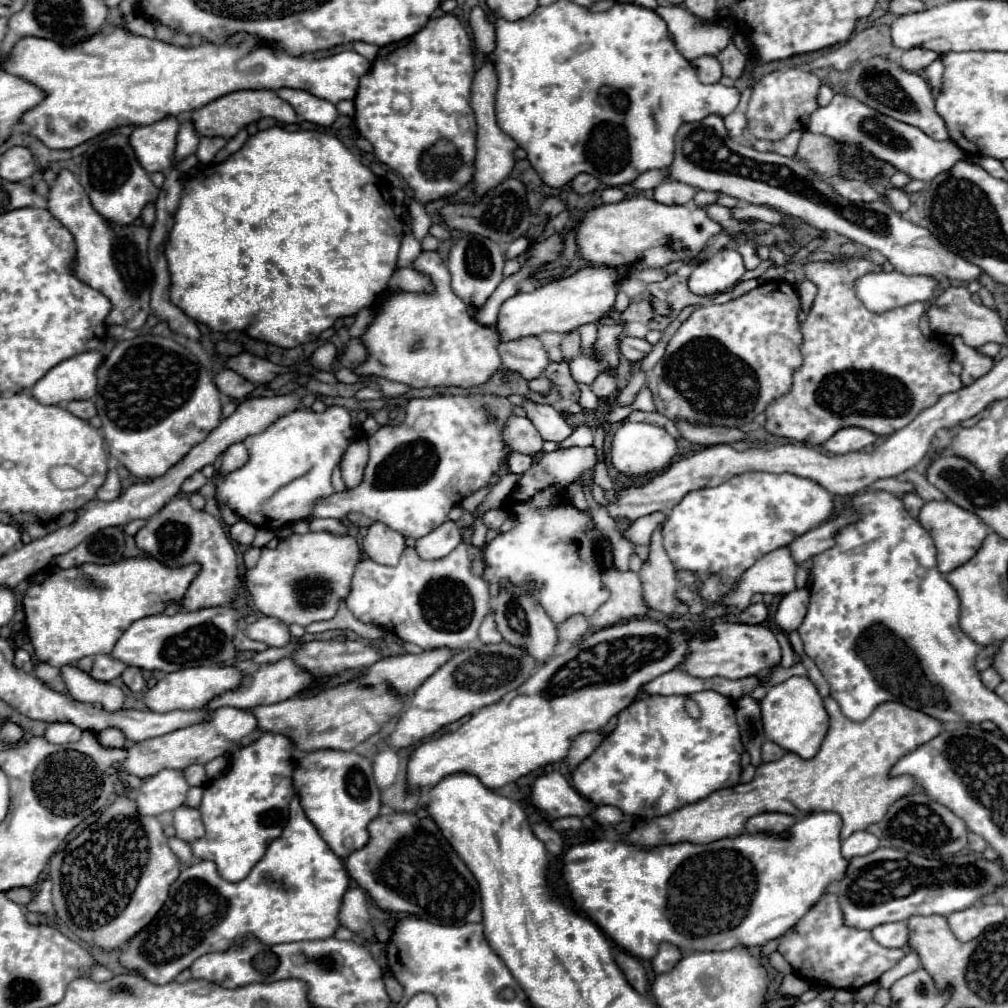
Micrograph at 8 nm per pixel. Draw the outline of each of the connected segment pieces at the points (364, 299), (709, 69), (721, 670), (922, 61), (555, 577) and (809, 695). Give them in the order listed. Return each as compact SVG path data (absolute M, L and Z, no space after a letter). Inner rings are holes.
M280 126L260 130L252 134L246 144L234 152L226 162L205 168L204 174L186 179L183 184L180 206L174 214L174 226L170 230L164 256L170 260L168 270L172 278L170 302L178 306L194 322L206 324L216 332L244 332L250 338L270 342L280 348L296 348L300 344L316 340L326 328L330 328L338 318L354 316L362 308L372 306L376 296L386 290L386 282L396 270L398 250L402 240L402 222L394 216L394 206L380 190L378 178L372 170L362 164L336 136L316 132L316 130L298 130L288 132Z
M700 56L700 58L692 60L692 66L698 70L696 72L698 78L706 84L720 82L720 78L722 78L722 68L714 56Z
M666 620L670 628L688 628L688 630L698 630L704 626L710 626L714 630L714 636L704 636L704 634L694 634L690 640L690 658L682 666L688 674L698 676L698 678L746 678L752 674L760 674L764 670L772 670L774 666L780 666L782 650L780 644L774 636L774 632L766 624L730 624L730 622L700 622L694 624L690 620Z
M910 48L910 50L904 50L900 64L902 64L902 68L906 68L910 72L918 72L918 70L926 68L930 62L934 62L936 58L940 58L938 52L924 50L924 48Z
M594 446L544 452L536 464L534 456L530 454L508 454L508 472L520 474L520 478L504 500L502 508L516 518L516 526L492 538L484 548L484 578L490 584L492 596L498 596L498 590L502 590L500 580L508 580L512 586L534 584L534 600L538 600L538 604L556 624L574 614L590 618L608 600L610 592L602 582L604 568L598 554L594 554L600 552L600 544L592 538L588 546L578 538L582 532L594 528L594 518L588 510L576 508L566 498L570 484L580 484L586 488L594 482L596 464L598 454ZM554 498L560 498L560 502L552 504Z
M792 676L782 684L768 690L768 694L760 700L762 706L762 724L768 740L778 742L788 752L796 752L802 758L816 756L822 740L828 732L828 714L822 704L822 696L808 676Z

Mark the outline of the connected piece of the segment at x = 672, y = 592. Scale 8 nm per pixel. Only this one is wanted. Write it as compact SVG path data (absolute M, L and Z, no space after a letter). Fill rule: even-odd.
M656 530L650 544L650 562L642 566L640 582L646 604L664 618L684 618L688 614L688 604L676 594L680 582L674 572L674 564L662 548L660 530Z

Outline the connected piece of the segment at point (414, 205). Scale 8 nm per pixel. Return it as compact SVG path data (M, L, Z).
M412 200L410 202L410 216L412 216L412 234L414 234L414 238L422 240L428 234L430 226L432 226L430 214L426 212L426 208L420 202Z

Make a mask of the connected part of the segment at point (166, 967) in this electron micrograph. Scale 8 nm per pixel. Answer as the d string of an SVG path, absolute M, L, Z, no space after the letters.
M294 794L290 802L290 820L282 836L268 846L264 858L254 866L254 870L250 870L244 880L226 882L210 860L200 860L184 868L178 880L170 886L168 904L162 906L150 926L146 926L122 948L120 962L130 970L138 970L154 984L166 984L172 982L178 972L188 968L198 956L214 950L226 950L232 940L240 942L248 932L252 932L264 944L330 938L340 928L338 910L342 908L342 898L348 888L350 876L346 874L344 862L330 850L330 846L326 846L306 814L302 814L302 806L298 806L298 794Z

